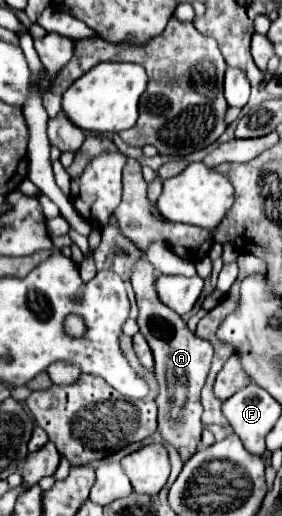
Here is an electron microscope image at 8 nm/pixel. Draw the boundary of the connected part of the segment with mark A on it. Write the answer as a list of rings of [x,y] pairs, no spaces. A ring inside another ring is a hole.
[[[138,259],[130,271],[130,283],[136,293],[138,301],[138,325],[140,333],[146,337],[154,361],[156,361],[156,379],[160,383],[160,393],[156,397],[158,403],[158,429],[162,433],[164,441],[170,441],[174,447],[178,447],[182,459],[190,459],[196,453],[200,433],[202,433],[202,403],[200,403],[200,391],[206,383],[210,363],[214,357],[214,347],[210,341],[198,339],[182,321],[178,313],[174,313],[170,307],[166,307],[158,293],[156,293],[156,279],[158,273],[146,259]]]

